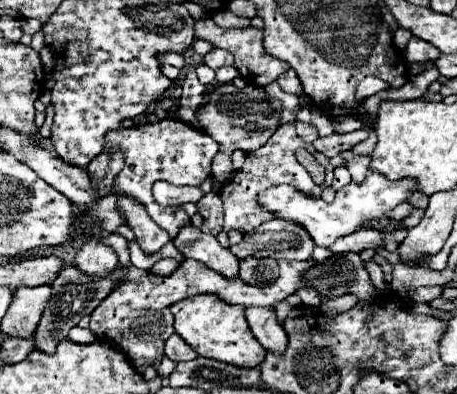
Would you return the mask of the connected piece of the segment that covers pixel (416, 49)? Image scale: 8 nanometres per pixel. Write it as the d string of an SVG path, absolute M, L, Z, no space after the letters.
M412 37L408 47L406 47L406 61L408 63L424 63L424 61L436 61L440 55L440 51L432 45L426 43L418 37Z

